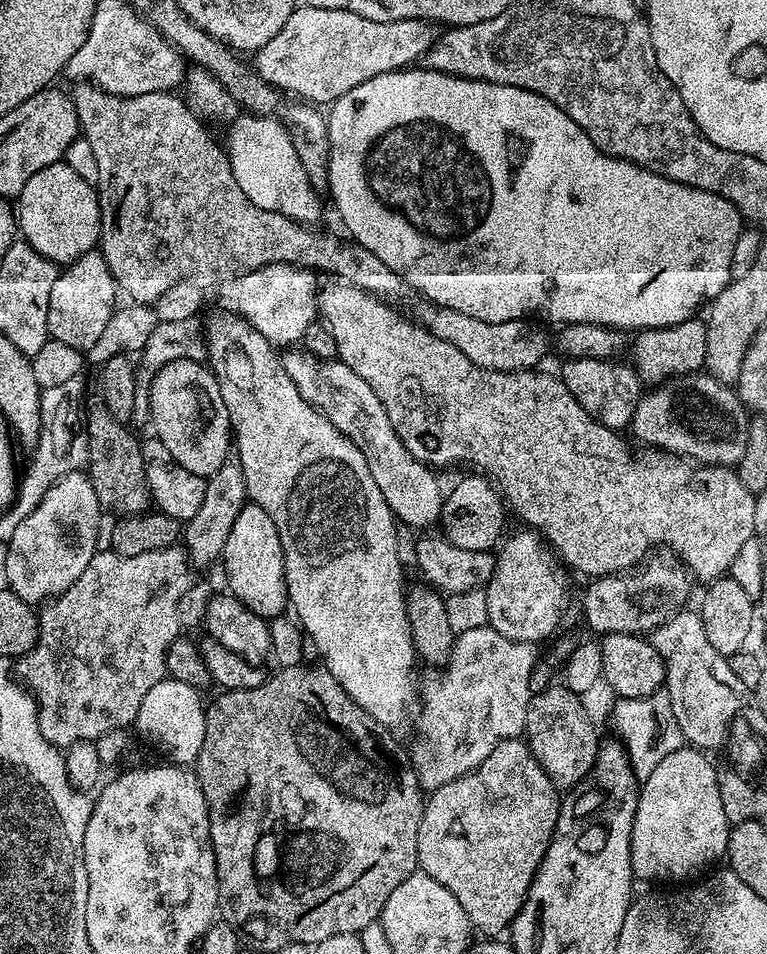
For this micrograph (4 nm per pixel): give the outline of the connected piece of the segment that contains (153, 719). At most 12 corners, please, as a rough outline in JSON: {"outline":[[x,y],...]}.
{"outline":[[165,676],[135,729],[175,765],[195,763],[206,734],[199,689]]}

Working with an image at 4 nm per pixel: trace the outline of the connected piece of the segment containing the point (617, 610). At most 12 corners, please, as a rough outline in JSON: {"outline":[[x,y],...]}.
{"outline":[[660,550],[584,592],[596,634],[650,634],[694,580]]}

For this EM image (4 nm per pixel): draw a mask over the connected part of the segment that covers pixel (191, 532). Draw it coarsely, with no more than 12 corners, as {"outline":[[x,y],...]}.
{"outline":[[240,457],[207,477],[202,510],[182,528],[193,565],[221,559],[248,500]]}

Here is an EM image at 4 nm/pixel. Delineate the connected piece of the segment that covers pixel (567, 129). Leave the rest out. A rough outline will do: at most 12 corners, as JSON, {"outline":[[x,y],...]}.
{"outline":[[530,90],[327,109],[347,235],[482,318],[669,328],[729,200]]}

